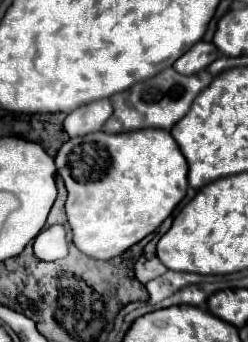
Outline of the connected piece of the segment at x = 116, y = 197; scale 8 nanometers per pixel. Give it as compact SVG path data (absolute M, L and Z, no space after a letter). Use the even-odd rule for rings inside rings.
M138 129L120 135L98 131L82 137L72 137L64 141L56 151L54 163L68 191L66 213L74 233L74 245L94 259L118 257L126 249L142 241L146 235L154 233L162 225L162 221L170 217L188 189L188 163L170 131L162 129Z

